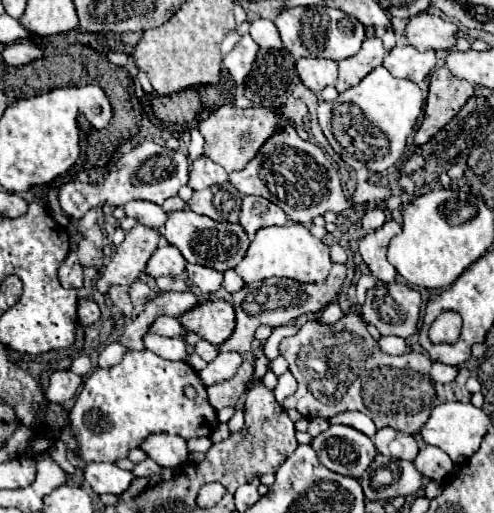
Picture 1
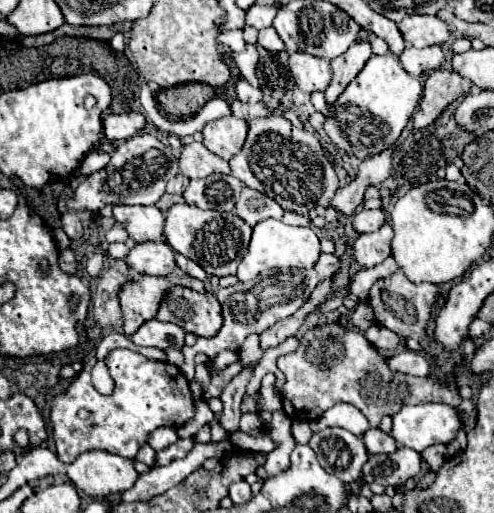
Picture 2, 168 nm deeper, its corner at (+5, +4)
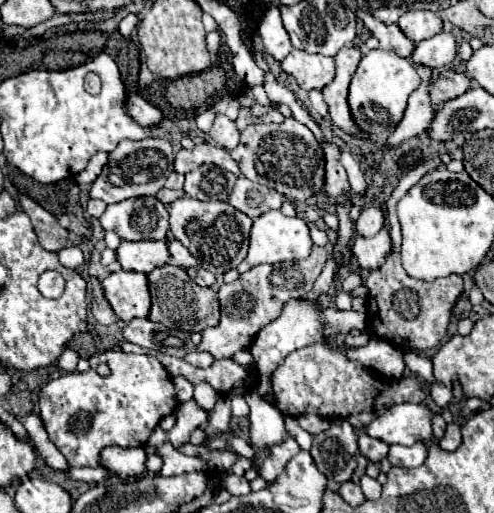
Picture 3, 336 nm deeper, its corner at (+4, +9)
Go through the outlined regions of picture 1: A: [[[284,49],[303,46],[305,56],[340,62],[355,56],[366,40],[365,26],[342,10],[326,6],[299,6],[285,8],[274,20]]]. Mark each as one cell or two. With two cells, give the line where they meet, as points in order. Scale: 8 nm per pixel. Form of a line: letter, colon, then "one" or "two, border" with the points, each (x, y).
A: one

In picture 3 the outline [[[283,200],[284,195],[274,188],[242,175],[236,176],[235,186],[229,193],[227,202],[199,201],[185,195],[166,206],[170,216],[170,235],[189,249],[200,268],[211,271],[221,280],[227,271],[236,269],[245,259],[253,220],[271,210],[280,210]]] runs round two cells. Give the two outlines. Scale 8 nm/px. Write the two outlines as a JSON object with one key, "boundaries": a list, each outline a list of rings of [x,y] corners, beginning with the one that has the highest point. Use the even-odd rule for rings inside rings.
{"boundaries":[[[[242,175],[236,176],[235,186],[227,198],[232,207],[245,213],[251,220],[258,219],[271,210],[280,210],[283,200],[284,195],[274,188]]],[[[185,195],[166,206],[169,212],[171,237],[185,245],[199,267],[214,273],[218,280],[230,269],[236,269],[245,259],[249,248],[249,235],[253,220],[229,202],[199,201]]]]}

